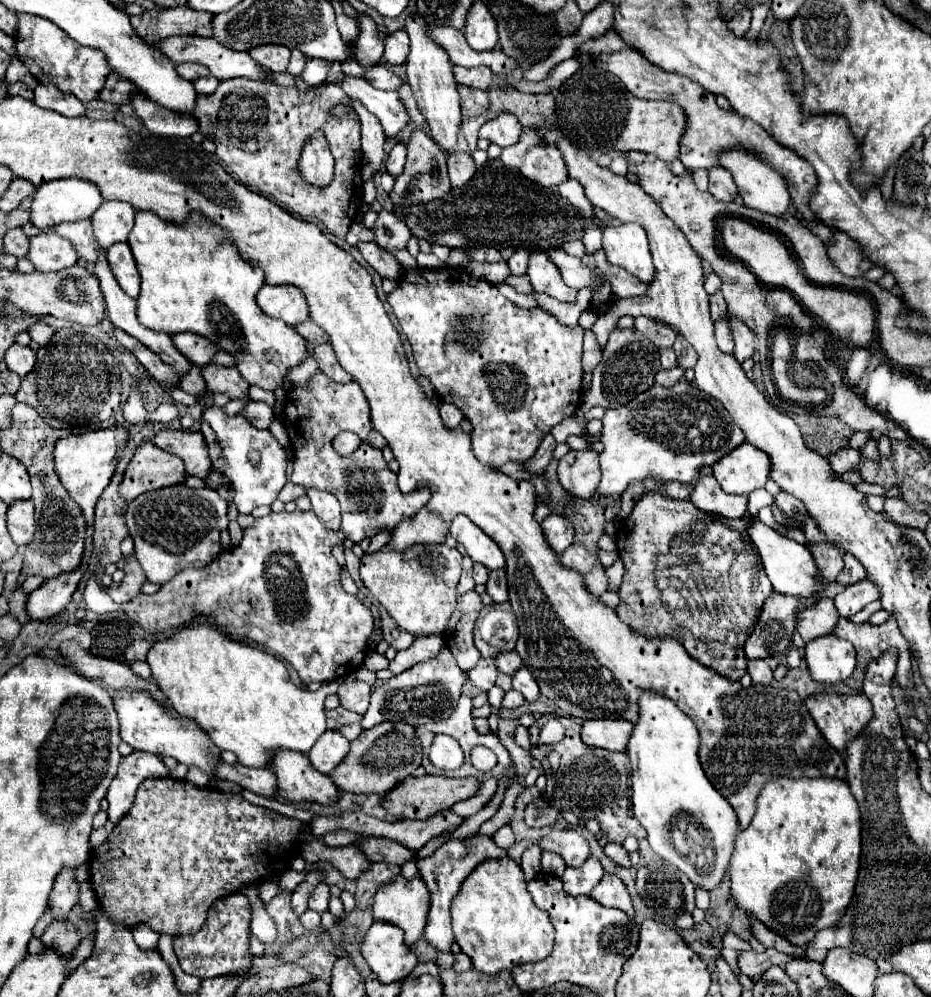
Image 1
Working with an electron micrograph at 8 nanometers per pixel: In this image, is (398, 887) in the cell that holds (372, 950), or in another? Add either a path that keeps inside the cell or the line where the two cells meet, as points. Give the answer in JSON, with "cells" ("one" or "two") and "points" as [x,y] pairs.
{"cells":"two","points":[[374,921],[388,922],[389,924],[394,924],[395,926],[402,928],[402,931],[404,931],[405,944],[414,949]]}

